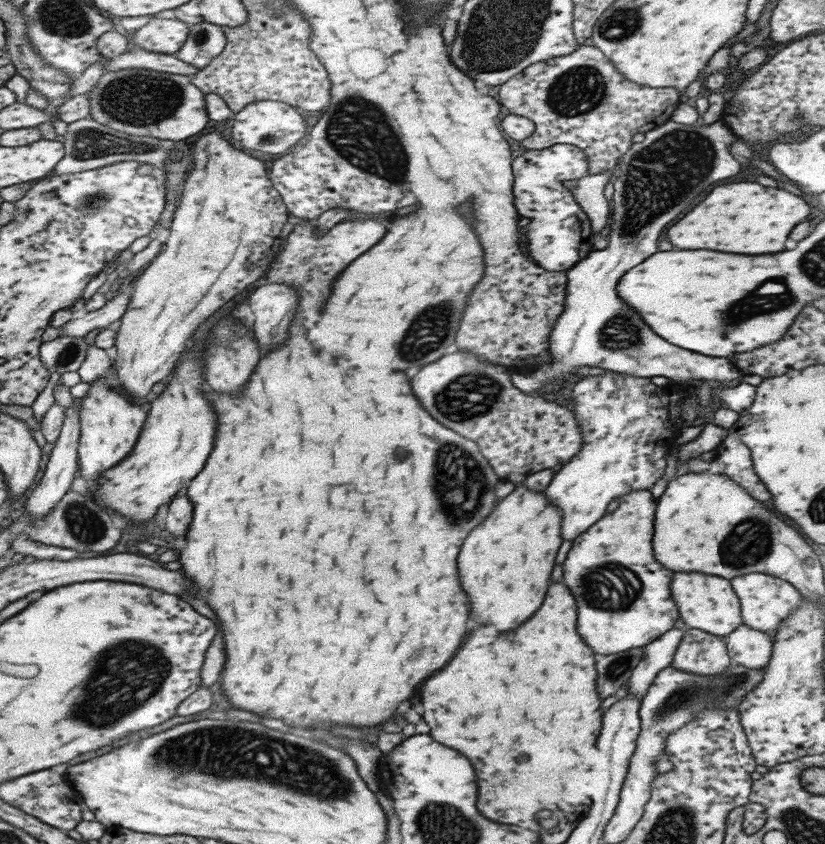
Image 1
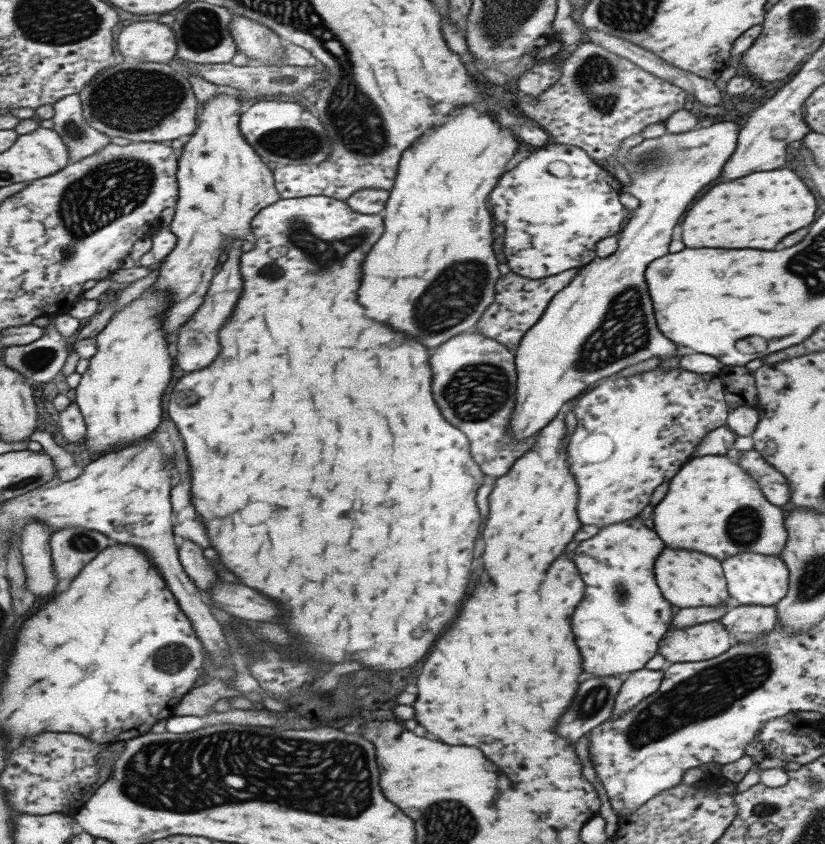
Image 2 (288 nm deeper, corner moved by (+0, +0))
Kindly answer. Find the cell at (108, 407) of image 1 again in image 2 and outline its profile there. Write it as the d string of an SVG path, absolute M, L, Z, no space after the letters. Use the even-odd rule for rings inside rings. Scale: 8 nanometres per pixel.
M143 292L137 300L117 312L95 336L97 354L89 358L81 382L71 390L85 422L85 450L97 456L117 444L135 442L151 434L161 422L161 396L171 376L167 342L161 330L167 298L163 294Z

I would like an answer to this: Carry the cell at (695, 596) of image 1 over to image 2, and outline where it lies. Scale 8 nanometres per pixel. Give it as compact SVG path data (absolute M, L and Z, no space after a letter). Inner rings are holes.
M663 548L655 562L655 580L663 598L679 608L715 608L725 606L731 598L721 562L705 554Z

